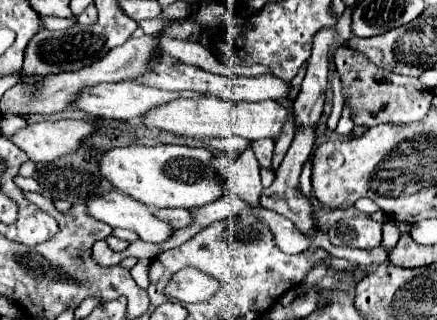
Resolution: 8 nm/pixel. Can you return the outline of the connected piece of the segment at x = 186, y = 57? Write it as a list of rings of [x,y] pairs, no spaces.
[[[156,33],[156,37],[160,37],[162,49],[164,49],[168,55],[176,57],[176,59],[182,61],[182,63],[198,65],[198,67],[202,67],[202,69],[206,69],[206,71],[210,73],[246,77],[256,77],[262,74],[272,75],[272,72],[262,65],[241,66],[232,65],[232,63],[224,65],[224,63],[220,63],[206,47],[202,47],[200,43],[174,41],[174,39],[170,39],[166,33]]]

